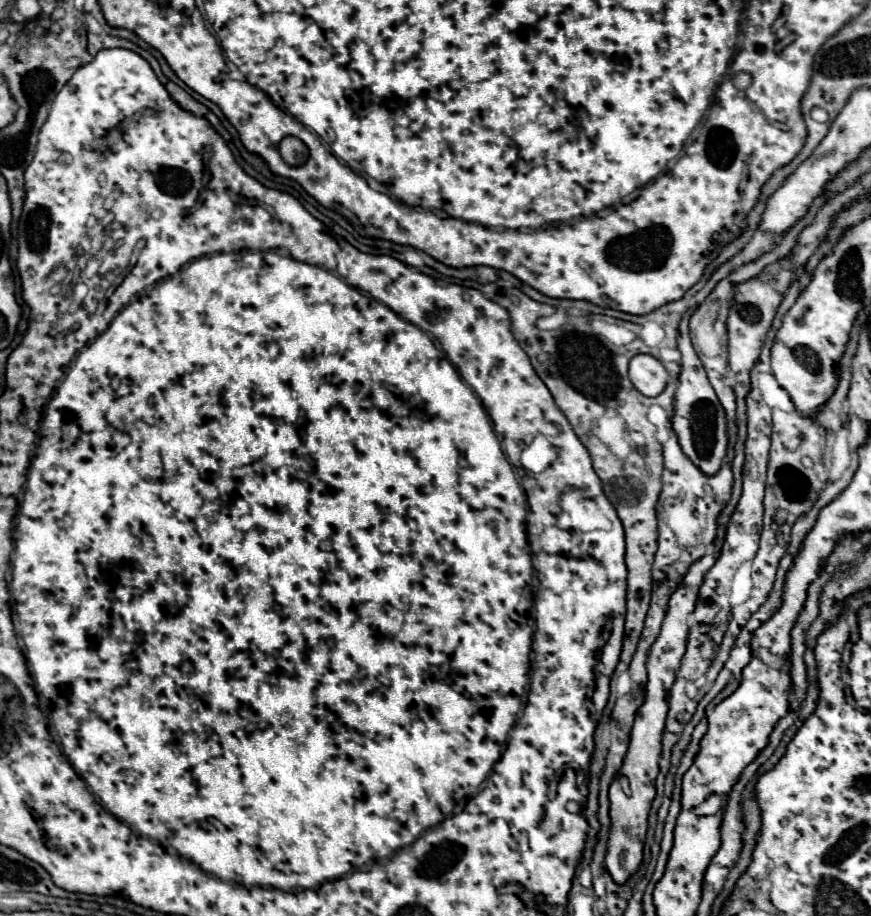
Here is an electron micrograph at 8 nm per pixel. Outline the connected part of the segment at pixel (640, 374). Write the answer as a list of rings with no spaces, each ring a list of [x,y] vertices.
[[[638,354],[630,360],[630,380],[644,396],[658,396],[668,380],[666,368],[648,354]]]

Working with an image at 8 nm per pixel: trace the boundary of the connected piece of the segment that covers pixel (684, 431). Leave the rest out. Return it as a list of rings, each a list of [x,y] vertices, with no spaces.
[[[690,310],[682,316],[680,328],[678,328],[678,352],[682,354],[680,358],[680,376],[678,376],[678,388],[674,394],[674,416],[672,416],[672,428],[678,436],[678,442],[684,450],[684,454],[706,474],[718,472],[722,458],[726,456],[726,416],[724,408],[708,382],[706,370],[698,358],[698,354],[692,348],[690,336],[688,336],[688,320],[690,320]]]

